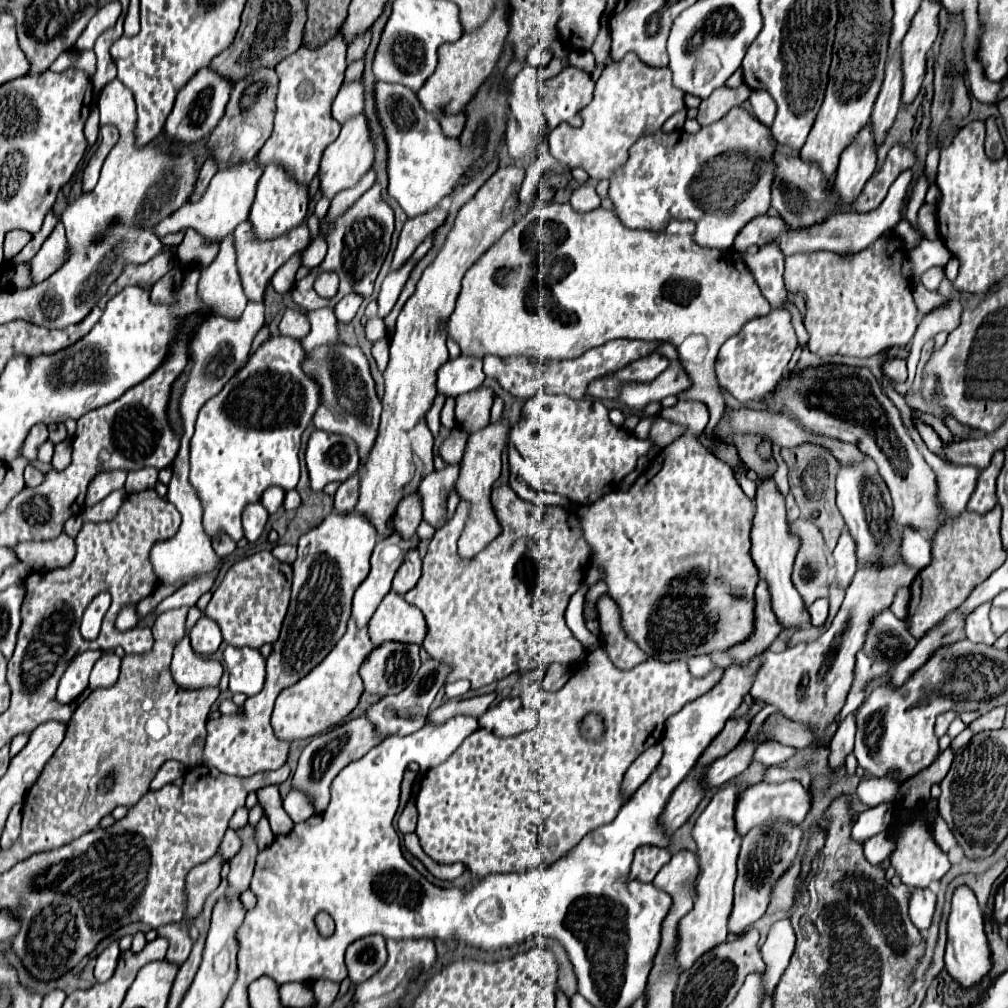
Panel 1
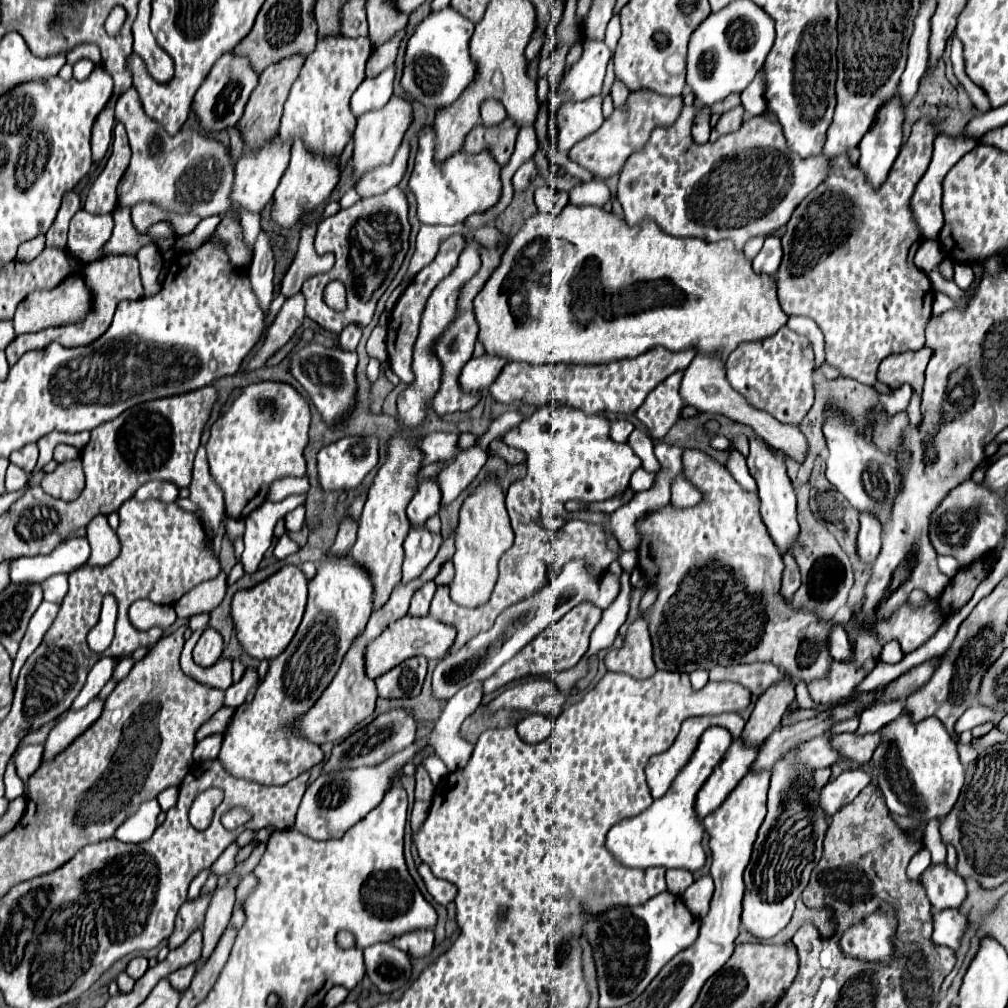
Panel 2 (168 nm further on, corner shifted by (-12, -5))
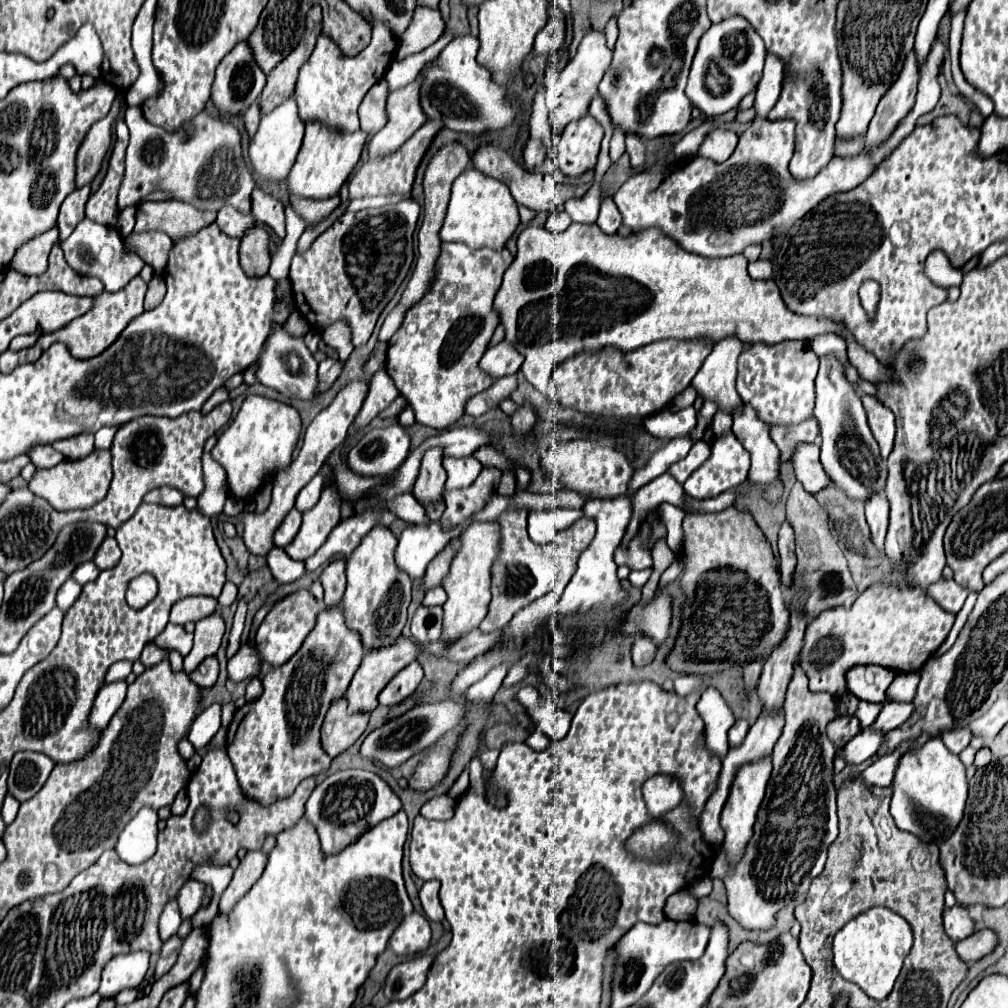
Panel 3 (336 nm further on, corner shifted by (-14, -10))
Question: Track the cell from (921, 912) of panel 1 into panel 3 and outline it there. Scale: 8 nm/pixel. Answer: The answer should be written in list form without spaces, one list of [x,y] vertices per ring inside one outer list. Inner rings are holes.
[[[978,930],[972,936],[968,936],[966,940],[958,942],[956,952],[958,952],[960,960],[964,960],[968,964],[968,962],[978,962],[986,954],[994,952],[996,946],[998,946],[998,936],[992,930]]]

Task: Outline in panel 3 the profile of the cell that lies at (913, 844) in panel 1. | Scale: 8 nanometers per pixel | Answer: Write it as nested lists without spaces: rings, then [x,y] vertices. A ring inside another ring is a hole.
[[[954,906],[944,910],[944,928],[952,942],[960,942],[974,932],[974,922],[968,916],[968,908]]]

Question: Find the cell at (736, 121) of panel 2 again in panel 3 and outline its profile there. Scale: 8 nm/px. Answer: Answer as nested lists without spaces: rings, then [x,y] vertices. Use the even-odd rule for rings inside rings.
[[[714,128],[706,134],[702,146],[698,148],[698,156],[704,156],[712,162],[724,162],[728,156],[732,156],[734,148],[738,144],[738,134],[730,128]]]

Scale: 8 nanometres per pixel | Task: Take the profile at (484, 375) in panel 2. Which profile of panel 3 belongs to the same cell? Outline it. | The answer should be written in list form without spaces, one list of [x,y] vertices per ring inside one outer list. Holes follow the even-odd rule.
[[[502,340],[500,344],[488,348],[488,352],[484,354],[480,368],[484,372],[488,372],[492,378],[502,378],[508,374],[516,374],[522,366],[524,356],[520,352],[516,352],[516,348],[512,348],[512,344],[508,344],[506,340]]]

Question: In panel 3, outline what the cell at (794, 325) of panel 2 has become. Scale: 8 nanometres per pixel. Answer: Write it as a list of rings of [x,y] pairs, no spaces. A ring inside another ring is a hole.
[[[820,356],[820,370],[816,376],[816,404],[814,418],[820,424],[822,452],[820,462],[830,480],[840,486],[850,498],[866,500],[872,492],[880,492],[886,484],[886,462],[880,458],[878,444],[866,424],[856,388],[846,380],[844,364],[834,356]]]

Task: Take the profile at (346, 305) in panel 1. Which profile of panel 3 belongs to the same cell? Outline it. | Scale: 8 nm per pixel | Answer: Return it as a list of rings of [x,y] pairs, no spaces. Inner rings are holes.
[[[326,358],[324,362],[320,362],[320,366],[318,366],[318,386],[316,386],[316,394],[326,392],[334,384],[334,380],[338,378],[342,366],[344,366],[342,362],[330,360],[330,358]]]

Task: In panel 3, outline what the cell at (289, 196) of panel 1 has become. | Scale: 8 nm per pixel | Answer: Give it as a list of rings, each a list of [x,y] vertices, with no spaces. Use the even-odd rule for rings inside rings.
[[[306,124],[306,134],[300,154],[296,158],[294,168],[288,174],[288,190],[302,198],[314,198],[314,200],[338,194],[340,186],[346,182],[352,168],[360,160],[366,138],[368,134],[362,130],[352,132],[348,136],[332,136],[332,132],[324,128],[324,124]]]

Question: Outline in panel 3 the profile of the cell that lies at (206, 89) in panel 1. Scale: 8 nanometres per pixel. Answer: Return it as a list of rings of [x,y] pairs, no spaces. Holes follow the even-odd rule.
[[[238,42],[230,54],[224,56],[216,70],[216,80],[212,86],[212,100],[220,112],[238,114],[240,110],[246,110],[252,102],[258,100],[262,88],[266,84],[266,74],[260,70],[252,56],[252,48],[248,48],[248,42]]]

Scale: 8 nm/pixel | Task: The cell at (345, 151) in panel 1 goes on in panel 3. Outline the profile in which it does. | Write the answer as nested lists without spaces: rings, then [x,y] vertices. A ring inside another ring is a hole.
[[[424,70],[412,84],[408,84],[396,92],[390,92],[388,106],[386,106],[388,124],[378,134],[372,136],[370,148],[368,148],[370,158],[384,156],[384,154],[398,150],[428,120],[428,116],[424,114],[424,110],[420,106],[422,74],[424,74]]]

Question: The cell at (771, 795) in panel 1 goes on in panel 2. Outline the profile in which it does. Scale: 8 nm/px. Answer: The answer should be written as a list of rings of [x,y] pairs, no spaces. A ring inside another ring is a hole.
[[[862,769],[846,771],[836,781],[830,781],[820,791],[820,807],[826,815],[826,819],[832,819],[834,813],[840,811],[846,803],[850,803],[866,785],[870,783],[870,775]]]

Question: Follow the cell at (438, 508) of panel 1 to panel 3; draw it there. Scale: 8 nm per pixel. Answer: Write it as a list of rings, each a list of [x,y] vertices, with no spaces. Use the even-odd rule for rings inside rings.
[[[470,456],[470,458],[444,458],[444,468],[448,472],[446,480],[446,490],[456,490],[456,488],[468,488],[476,476],[482,470],[482,464]]]

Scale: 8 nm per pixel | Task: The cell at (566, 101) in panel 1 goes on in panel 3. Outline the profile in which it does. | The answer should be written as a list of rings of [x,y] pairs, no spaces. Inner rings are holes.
[[[590,114],[570,122],[556,146],[560,174],[578,178],[584,172],[592,170],[596,166],[602,136],[604,128]]]

